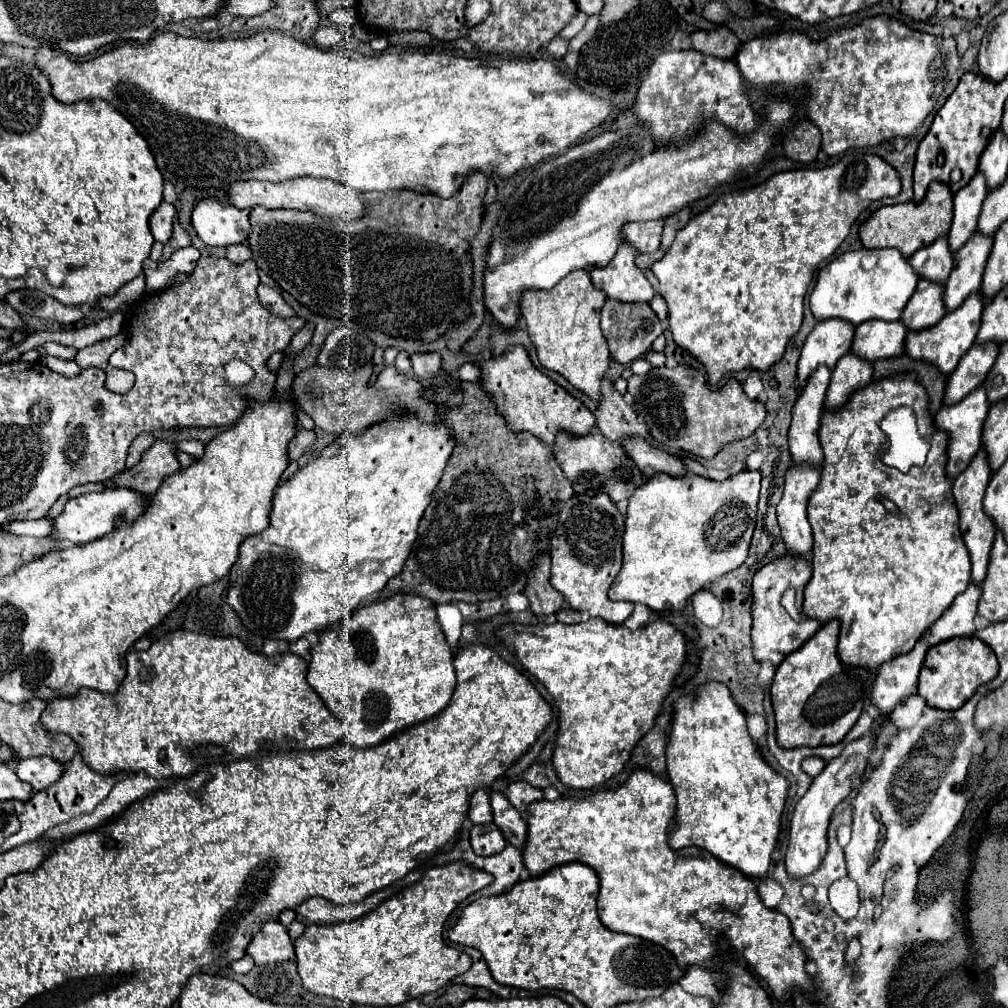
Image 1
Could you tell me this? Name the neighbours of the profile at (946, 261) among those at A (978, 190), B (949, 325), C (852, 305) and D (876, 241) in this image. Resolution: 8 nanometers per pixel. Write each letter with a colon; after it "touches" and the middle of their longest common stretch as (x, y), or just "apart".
A: touches (949, 245)
B: apart
C: touches (913, 267)
D: touches (928, 244)

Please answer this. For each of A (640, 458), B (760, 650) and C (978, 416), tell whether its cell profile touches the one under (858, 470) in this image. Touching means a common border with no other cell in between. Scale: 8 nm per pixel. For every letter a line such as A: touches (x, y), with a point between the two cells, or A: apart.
A: apart
B: touches (811, 572)
C: touches (946, 450)

